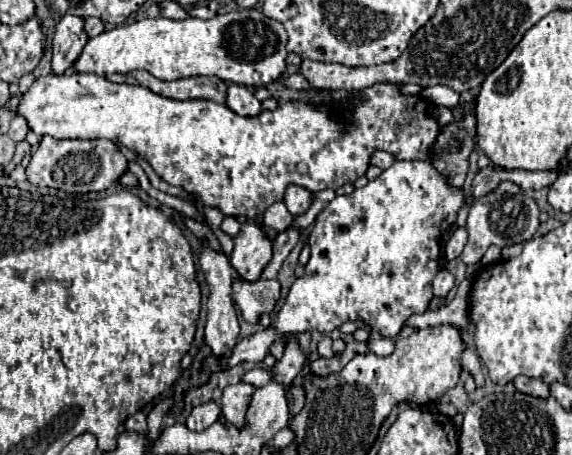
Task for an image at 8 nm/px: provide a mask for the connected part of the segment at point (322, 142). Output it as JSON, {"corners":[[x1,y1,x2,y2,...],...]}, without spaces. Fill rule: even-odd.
{"corners":[[51,73,47,77,39,77,31,85,31,89,21,97,21,105,19,105,17,113,25,115,25,119,29,121,31,131,35,131,39,137,51,135,55,139,111,139,115,143,121,143,127,149,137,151,139,155,143,155,151,163,151,167,159,173,159,177,163,181,167,181,169,185,177,185,177,187,183,187,187,193,199,195,201,201,203,201,203,205,215,207,223,215,231,215,231,217,239,217,239,219,249,219,249,217,261,217,269,205,281,201,283,193,285,193,285,187,291,185,291,183,301,185,301,187,305,187,311,193,317,193,317,191,323,191,323,189,339,189,345,183,353,183,357,177,365,175,365,171,369,167,369,155,375,149,383,149,383,151,391,153,395,159,403,159,403,161,413,161,413,159,427,161,429,159,429,147,433,145,433,139,437,137,439,123,431,117,429,105,423,99,419,99,417,95,401,95,399,93,399,85,389,85,389,83,377,83,373,87,367,87,367,89,361,91,361,97,363,97,363,103,357,99,357,105,355,105,355,125,349,127,349,129,345,129,337,119,331,117,329,105,311,107,305,101,289,101,285,105,279,105,275,111,263,111,257,117,241,117,241,115,229,111,227,105,219,105,219,103,205,101,205,99,203,101,175,101,175,99,167,99,167,97,155,95,153,91,149,91,145,87,135,87,135,85,125,85,125,83,123,85,111,83,105,77,99,77,99,75,93,75,93,73,65,73,65,75,53,75]]}

